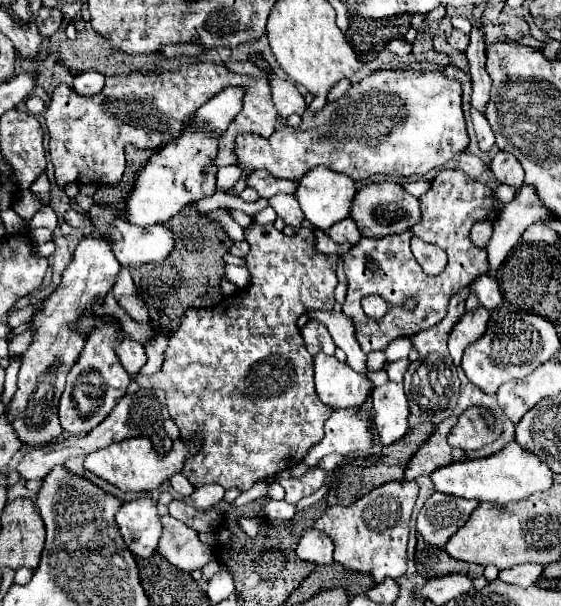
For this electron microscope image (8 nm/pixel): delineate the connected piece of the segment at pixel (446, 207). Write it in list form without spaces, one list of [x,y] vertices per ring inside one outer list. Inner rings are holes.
[[[442,170],[436,178],[432,188],[420,198],[422,206],[422,220],[410,232],[392,234],[384,238],[366,238],[352,246],[344,254],[344,272],[348,280],[348,294],[344,302],[344,314],[350,316],[356,324],[356,336],[364,350],[370,354],[374,350],[386,350],[386,346],[396,340],[398,336],[410,338],[422,330],[432,328],[446,316],[448,300],[460,288],[472,284],[478,276],[488,270],[486,252],[474,246],[468,238],[472,224],[486,220],[492,206],[496,204],[492,196],[492,188],[468,178],[460,170]],[[418,236],[424,242],[440,246],[448,254],[448,266],[442,274],[428,276],[416,262],[410,250],[410,238]],[[368,294],[380,294],[390,302],[390,310],[382,320],[368,318],[360,306],[360,300]],[[408,296],[416,296],[418,304],[414,310],[404,310],[402,302]]]

